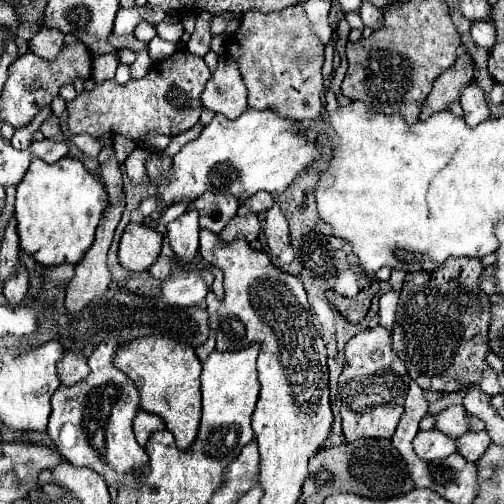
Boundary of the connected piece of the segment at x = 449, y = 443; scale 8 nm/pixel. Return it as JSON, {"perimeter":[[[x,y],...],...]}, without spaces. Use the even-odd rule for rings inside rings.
{"perimeter":[[[437,429],[419,431],[413,439],[413,451],[421,461],[445,459],[449,457],[449,453],[455,451],[455,439],[443,435]]]}

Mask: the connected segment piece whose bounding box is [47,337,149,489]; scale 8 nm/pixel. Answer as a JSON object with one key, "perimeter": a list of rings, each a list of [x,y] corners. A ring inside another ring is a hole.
{"perimeter":[[[111,337],[103,341],[89,357],[89,377],[73,387],[61,385],[55,391],[51,399],[53,413],[47,427],[55,447],[69,463],[97,471],[113,489],[123,485],[127,473],[131,473],[135,467],[147,467],[149,461],[145,449],[137,445],[133,435],[133,417],[139,411],[139,389],[135,389],[135,383],[125,373],[119,373],[119,369],[113,365],[113,357],[119,345],[121,343],[111,341]],[[107,385],[115,385],[117,393],[105,395],[103,389]]]}

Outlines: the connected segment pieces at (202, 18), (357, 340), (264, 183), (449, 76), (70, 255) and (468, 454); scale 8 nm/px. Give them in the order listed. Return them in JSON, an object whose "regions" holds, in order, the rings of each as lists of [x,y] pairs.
{"regions":[[[[201,11],[197,17],[197,27],[191,33],[191,39],[187,41],[187,51],[193,55],[203,57],[209,51],[209,41],[211,41],[211,31],[209,31],[209,19],[211,15],[207,11]]],[[[377,325],[357,333],[345,345],[345,367],[339,375],[337,407],[343,419],[343,435],[351,443],[361,437],[391,439],[407,397],[409,373],[403,361],[393,351],[391,331]]],[[[247,107],[239,119],[215,115],[203,133],[173,157],[169,179],[157,185],[157,195],[167,203],[179,203],[185,197],[197,199],[205,191],[231,193],[239,201],[249,199],[257,191],[279,195],[319,157],[321,145],[299,129],[299,121],[281,117],[275,109],[259,111]]],[[[467,53],[457,57],[457,61],[453,63],[453,69],[455,73],[443,73],[435,79],[431,93],[423,103],[423,111],[419,115],[421,121],[427,119],[431,113],[449,109],[449,105],[459,101],[461,91],[473,81],[473,61]]],[[[61,157],[55,163],[31,161],[23,181],[17,185],[15,217],[21,249],[35,257],[41,265],[79,263],[95,239],[95,229],[107,207],[107,191],[99,177],[87,173],[75,157]]],[[[469,431],[469,433],[465,433],[463,437],[457,439],[457,451],[467,461],[477,461],[489,445],[491,445],[491,439],[489,439],[489,435],[485,431],[481,431],[481,433]]]]}

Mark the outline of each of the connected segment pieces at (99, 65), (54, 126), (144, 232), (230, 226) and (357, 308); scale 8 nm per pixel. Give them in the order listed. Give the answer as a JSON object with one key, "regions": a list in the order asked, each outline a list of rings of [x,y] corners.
{"regions":[[[[117,51],[95,57],[95,59],[93,59],[93,79],[95,79],[95,81],[113,79],[117,65],[119,65],[119,55],[117,55]]],[[[51,115],[43,125],[41,125],[41,133],[45,137],[53,137],[53,139],[61,139],[63,137],[63,129],[59,127],[59,121],[55,119],[55,115]]],[[[129,223],[121,237],[119,261],[129,271],[145,271],[157,261],[161,245],[163,235],[159,231],[141,223]]],[[[251,213],[251,215],[235,215],[227,223],[227,227],[219,233],[219,239],[223,243],[231,243],[235,239],[235,235],[243,235],[245,241],[251,243],[251,241],[257,239],[259,231],[261,231],[261,223],[259,223],[255,213]]],[[[369,285],[367,289],[361,289],[355,297],[343,297],[343,295],[339,295],[339,293],[335,293],[335,291],[327,291],[325,295],[327,295],[327,299],[343,313],[343,317],[347,319],[347,321],[351,321],[351,323],[357,323],[357,321],[361,321],[363,317],[365,317],[365,313],[367,313],[367,309],[369,309],[369,305],[371,305],[371,299],[375,297],[375,293],[379,291],[379,285]]]]}

